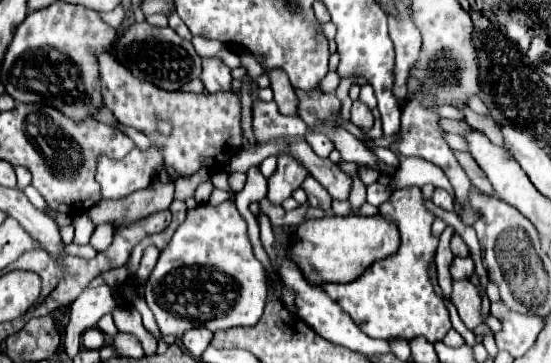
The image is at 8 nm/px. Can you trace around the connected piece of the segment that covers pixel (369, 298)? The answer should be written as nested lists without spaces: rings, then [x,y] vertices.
[[[405,187],[393,191],[393,195],[379,207],[381,213],[387,213],[391,221],[399,225],[401,247],[395,257],[387,257],[387,261],[377,261],[367,269],[359,281],[353,283],[323,283],[327,295],[339,303],[351,319],[373,339],[415,339],[425,337],[427,341],[441,341],[445,333],[451,329],[449,311],[443,299],[435,293],[429,269],[435,259],[437,243],[431,233],[433,215],[423,207],[423,195],[419,187]]]

